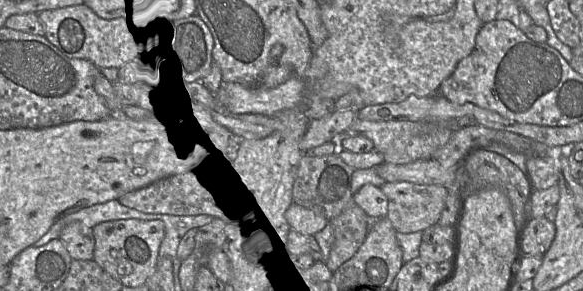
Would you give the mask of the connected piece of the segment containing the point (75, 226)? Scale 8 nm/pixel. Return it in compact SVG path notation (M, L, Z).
M80 221L65 226L60 234L70 256L75 260L92 260L94 257L95 237L93 229Z

